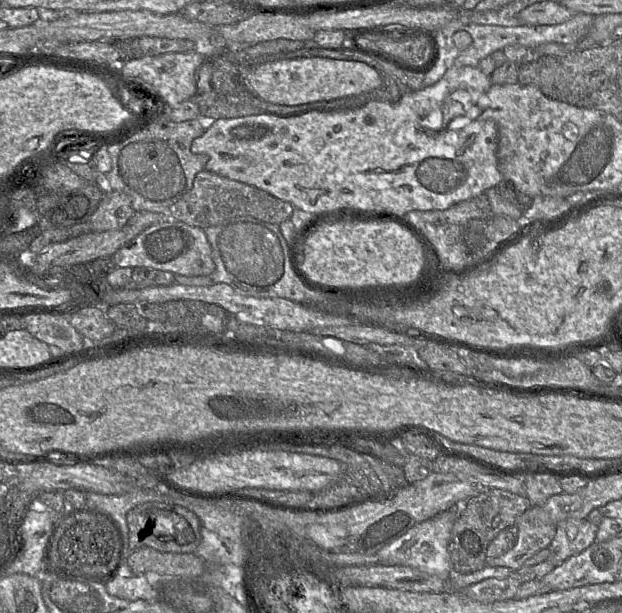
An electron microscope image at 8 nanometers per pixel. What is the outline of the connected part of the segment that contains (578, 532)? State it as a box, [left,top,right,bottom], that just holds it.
[547,518,597,566]

